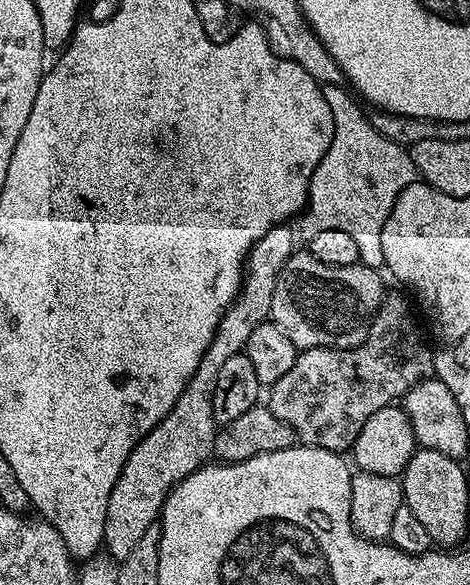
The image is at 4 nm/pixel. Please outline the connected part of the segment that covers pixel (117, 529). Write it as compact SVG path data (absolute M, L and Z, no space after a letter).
M281 225L270 229L270 233L266 233L266 237L262 237L250 249L248 260L244 262L244 282L240 284L240 292L222 317L206 353L202 353L202 361L198 361L194 377L190 377L170 413L166 413L166 417L162 417L162 421L158 421L158 425L154 425L154 429L150 429L150 433L146 433L146 437L134 445L130 457L126 457L126 465L122 465L118 481L114 481L114 489L106 505L102 547L112 559L119 561L130 557L138 541L142 541L142 533L146 533L146 529L159 520L168 494L186 477L190 477L190 473L213 458L218 430L214 417L214 385L218 385L218 372L229 357L241 354L247 348L250 333L254 333L258 325L269 322L274 285L282 273L282 265L286 265L298 247L296 235L290 228Z

